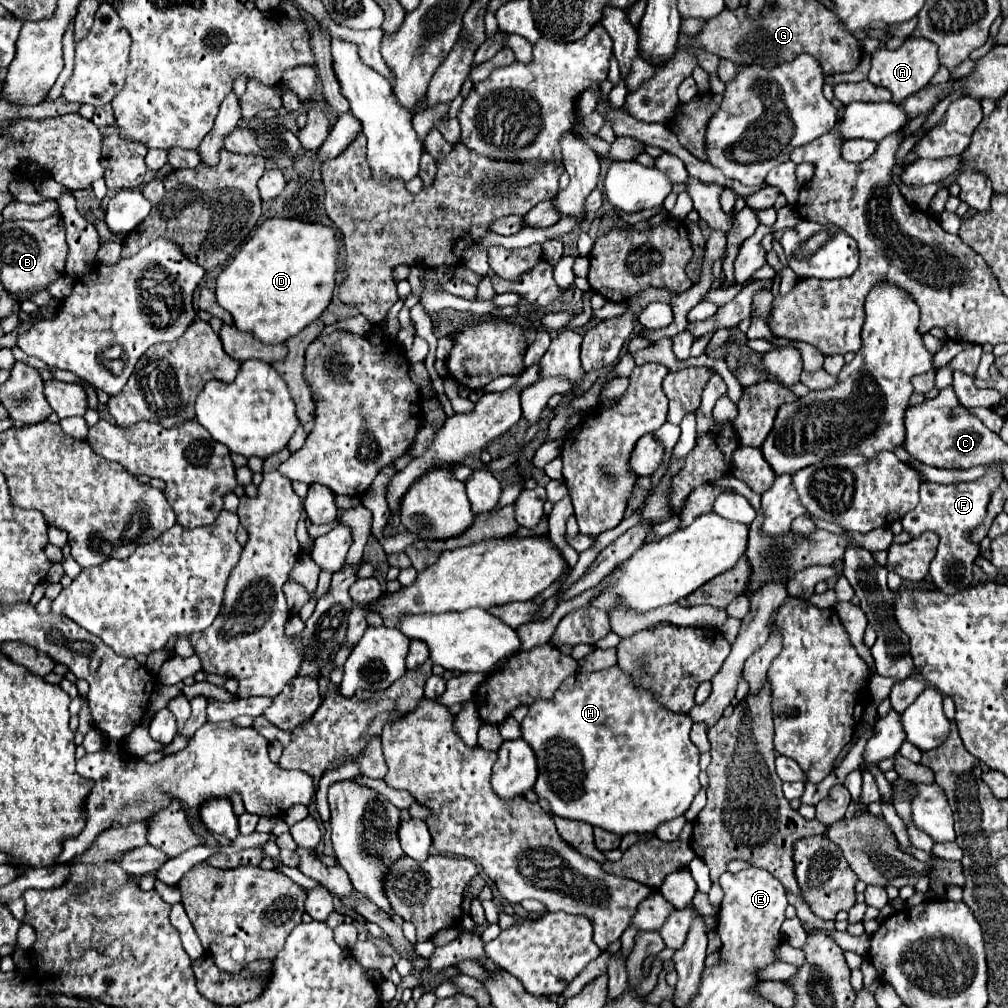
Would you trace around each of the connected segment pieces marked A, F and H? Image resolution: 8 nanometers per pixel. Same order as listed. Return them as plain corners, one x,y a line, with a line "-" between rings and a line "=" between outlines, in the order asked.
910,38
898,50
886,50
886,48
876,50
872,54
872,68
870,68
868,80
874,86
882,86
882,88
890,90
892,102
902,104
908,96
912,96
918,90
922,90
924,86
928,86
932,76
938,72
938,68
940,68
940,62
938,62
934,44
930,44
930,40
924,40
924,38
=
994,464
992,472
988,472
986,476
982,476
980,480
974,480
974,482
960,482
960,484
950,484
950,486
924,482
920,486
918,506
902,518
904,530
910,532
912,536
920,536
926,530
938,534
938,538
940,538
938,556
934,556
934,560
930,564
930,576
932,576
934,586
940,592
956,594
974,582
972,566
974,566
974,560
980,550
976,544
970,542
970,532
978,524
982,524
982,520
986,516
986,504
990,500
990,494
994,492
994,488
998,488
1000,482
1002,482
1002,472
998,470
998,464
=
612,666
606,670
598,670
598,672
582,672
582,674
570,676
558,688
558,692
554,694
552,700
538,700
536,704
532,704
528,716
522,722
522,738
534,748
536,758
538,758
538,780
536,780
534,790
538,792
540,798
548,798
550,808
556,816
566,818
566,820
580,820
590,826
604,828
606,832
614,832
618,836
626,836
626,834
650,836
656,832
656,828
660,824
674,820
678,816
684,816
684,812
690,808
696,792
700,790
700,782
698,782
700,752
690,740
690,728
692,728
692,720
688,714
674,714
668,708
664,708
660,702
656,702
650,692
644,692
644,690
638,692
636,686
632,684
632,678
628,674
624,674
618,666

